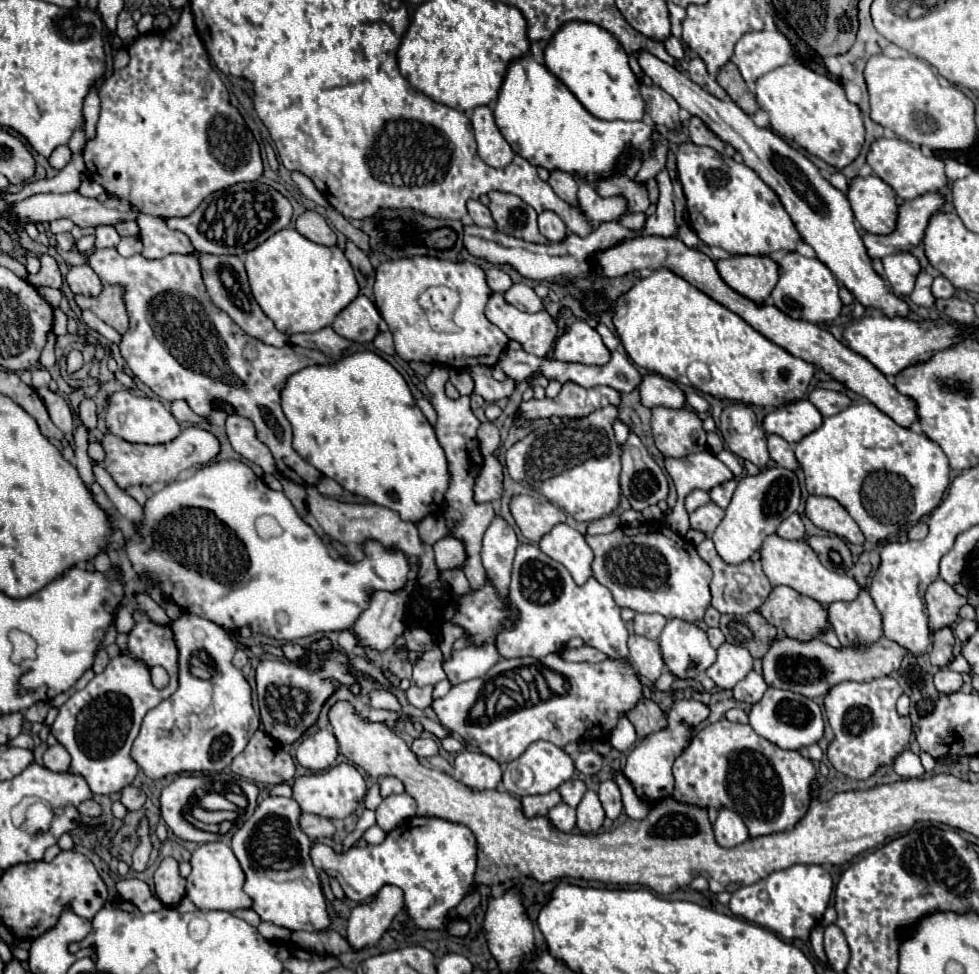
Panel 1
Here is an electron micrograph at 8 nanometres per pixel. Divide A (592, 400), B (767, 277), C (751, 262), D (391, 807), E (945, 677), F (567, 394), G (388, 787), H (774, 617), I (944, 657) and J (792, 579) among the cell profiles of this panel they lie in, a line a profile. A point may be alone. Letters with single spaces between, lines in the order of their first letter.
A F
B C
D
E
G
H
I
J

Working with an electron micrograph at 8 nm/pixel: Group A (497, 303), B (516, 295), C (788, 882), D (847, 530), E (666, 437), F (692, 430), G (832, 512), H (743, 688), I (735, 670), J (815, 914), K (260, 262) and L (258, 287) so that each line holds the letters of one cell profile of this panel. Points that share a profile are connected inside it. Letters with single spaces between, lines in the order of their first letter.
A
B
C J
D G
E F
H
I
K L

